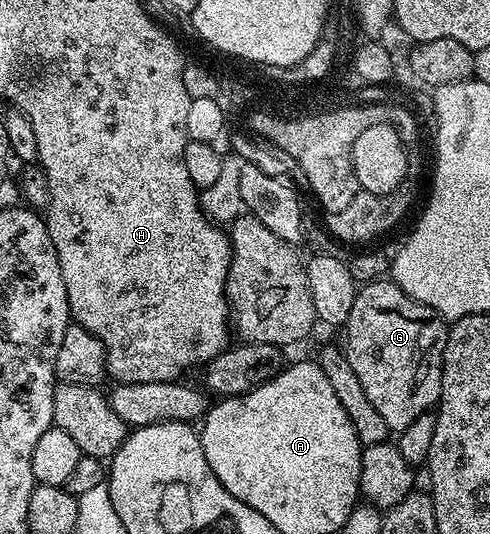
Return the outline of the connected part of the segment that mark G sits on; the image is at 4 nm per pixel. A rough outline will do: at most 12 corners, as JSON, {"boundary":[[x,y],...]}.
{"boundary":[[389,278],[359,286],[352,373],[397,433],[442,395],[447,320]]}

